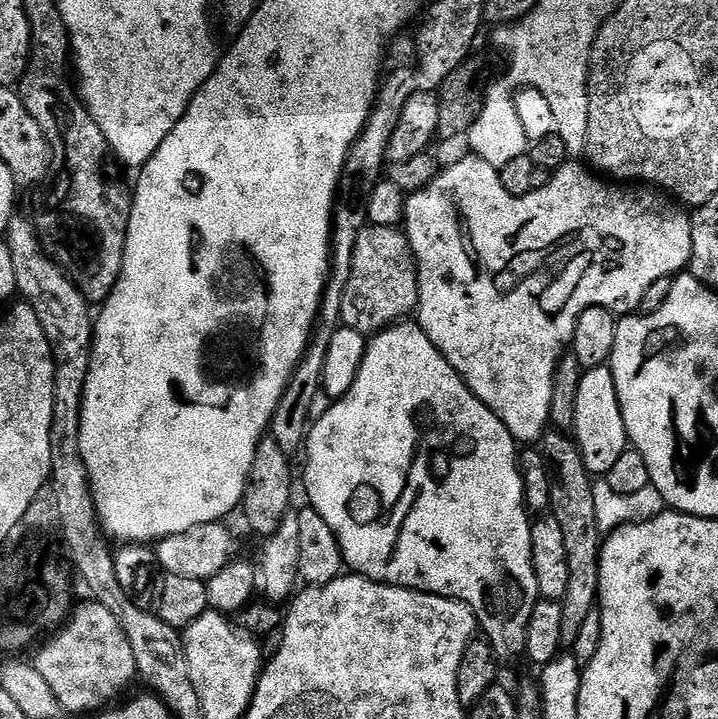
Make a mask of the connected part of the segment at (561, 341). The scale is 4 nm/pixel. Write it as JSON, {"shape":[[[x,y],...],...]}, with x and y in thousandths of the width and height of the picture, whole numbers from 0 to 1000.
{"shape":[[[648,214],[642,223],[635,223],[625,234],[623,229],[614,236],[588,264],[572,268],[563,281],[560,321],[568,330],[574,355],[579,357],[582,381],[578,444],[593,470],[604,476],[616,498],[621,498],[621,503],[627,503],[627,509],[632,509],[635,519],[646,527],[652,541],[698,584],[717,612],[730,620],[745,619],[765,594],[769,523],[781,497],[787,494],[788,481],[795,480],[799,453],[811,431],[838,426],[859,437],[884,435],[900,403],[911,392],[929,384],[940,385],[964,366],[964,302],[935,271],[903,259],[865,259],[862,255],[848,253],[831,243],[823,232],[809,228],[784,228],[767,241],[769,252],[765,256],[753,255],[730,273],[717,273],[705,264],[705,259],[699,259],[695,238],[682,231],[682,225],[677,225],[670,217]]]}

